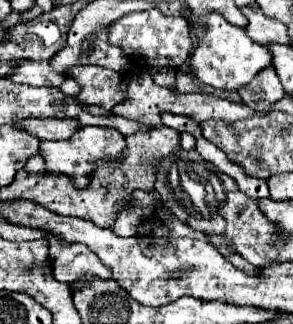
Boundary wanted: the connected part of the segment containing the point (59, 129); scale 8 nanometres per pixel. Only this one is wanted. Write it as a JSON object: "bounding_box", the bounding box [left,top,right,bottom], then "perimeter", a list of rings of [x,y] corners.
{"bounding_box":[18,118,82,140],"perimeter":[[[24,118],[18,122],[18,126],[28,134],[34,134],[38,140],[64,140],[64,138],[70,138],[82,124],[70,118],[62,118],[62,120]]]}

